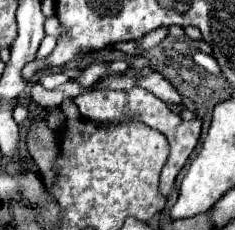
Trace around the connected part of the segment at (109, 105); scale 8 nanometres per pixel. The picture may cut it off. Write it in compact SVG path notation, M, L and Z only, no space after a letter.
M133 87L129 91L107 91L107 89L95 89L89 93L83 93L79 97L75 97L75 103L81 111L83 117L93 119L93 121L123 121L123 119L137 119L143 121L145 125L161 131L167 141L169 141L169 159L161 171L161 193L169 195L171 187L175 183L177 173L181 171L181 167L187 163L189 155L193 153L197 141L199 141L199 133L201 133L201 119L195 117L191 121L181 119L177 113L171 113L169 105L163 103L161 99L157 99L153 93L149 93L147 89L141 87Z

